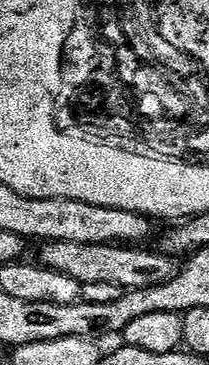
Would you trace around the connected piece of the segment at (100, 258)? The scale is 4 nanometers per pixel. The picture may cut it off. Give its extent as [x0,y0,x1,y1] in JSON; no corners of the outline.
[40,240,180,290]

